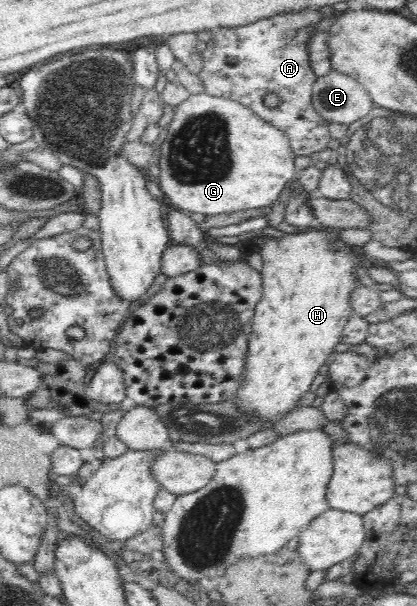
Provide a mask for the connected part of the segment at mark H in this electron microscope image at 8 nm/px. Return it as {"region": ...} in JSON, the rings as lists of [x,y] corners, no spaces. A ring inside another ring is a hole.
{"region":[[[316,223],[312,230],[271,237],[261,246],[263,295],[253,315],[241,388],[233,395],[237,408],[258,416],[259,420],[275,422],[289,412],[291,407],[296,406],[297,401],[309,391],[319,367],[325,365],[327,358],[333,353],[349,319],[355,317],[349,302],[351,291],[359,286],[354,273],[359,267],[363,268],[369,263],[360,249],[337,246],[333,239],[339,240],[339,234],[333,236],[331,228]]]}

